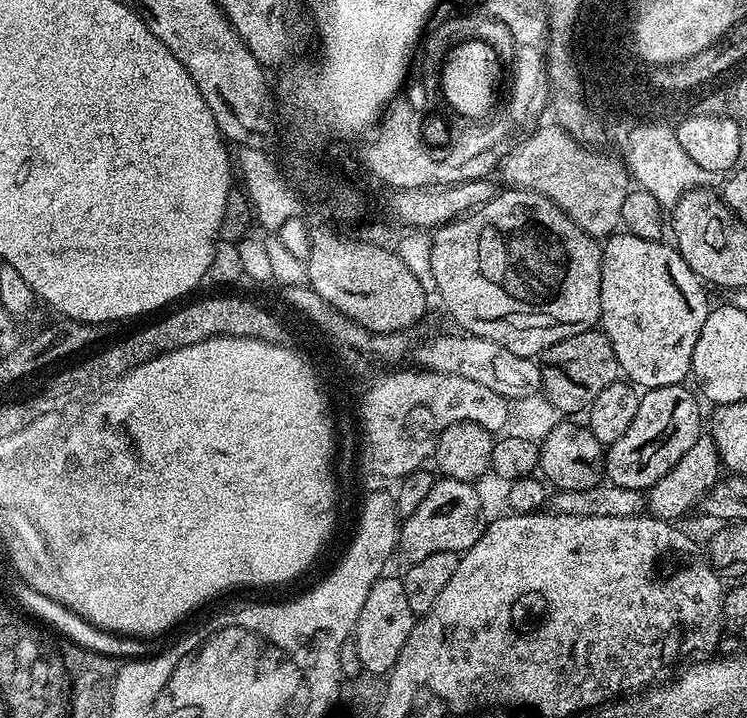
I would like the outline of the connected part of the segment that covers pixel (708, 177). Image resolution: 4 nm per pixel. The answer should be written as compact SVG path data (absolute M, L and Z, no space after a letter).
M644 124L633 136L632 143L626 148L626 154L628 156L625 156L624 162L635 183L651 193L664 208L671 208L690 189L721 189L728 177L722 171L702 170L682 149L677 134L659 126Z

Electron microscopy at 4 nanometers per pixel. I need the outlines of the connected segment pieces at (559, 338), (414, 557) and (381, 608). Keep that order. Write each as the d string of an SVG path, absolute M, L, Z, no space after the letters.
M500 190L490 198L490 202L480 205L467 216L460 217L450 224L444 224L431 233L432 249L430 250L430 266L432 277L436 283L438 300L448 307L450 315L456 319L457 329L469 336L486 338L490 342L498 342L498 346L506 346L510 354L539 357L554 342L562 342L574 334L591 332L600 322L600 287L602 286L602 270L600 269L601 245L597 238L583 232L553 201L531 191Z
M437 479L436 485L430 490L430 494L426 494L426 499L422 501L422 506L418 506L418 510L414 510L414 514L403 517L398 541L399 555L404 555L405 561L415 562L422 558L430 558L430 554L438 554L439 552L463 554L472 548L482 531L480 496L472 488L475 487L467 480Z
M385 574L370 586L370 594L366 594L366 603L362 605L362 614L358 614L354 629L354 639L365 673L391 672L394 662L398 662L398 654L402 654L402 646L406 646L406 638L410 638L410 630L414 623L414 614L410 610L410 602L406 602L404 581L399 575Z

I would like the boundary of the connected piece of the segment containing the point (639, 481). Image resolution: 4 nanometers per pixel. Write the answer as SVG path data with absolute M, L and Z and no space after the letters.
M684 384L647 389L640 405L622 438L607 445L604 454L604 476L607 483L623 488L651 488L658 478L666 475L702 439L700 432L700 404L697 393Z

